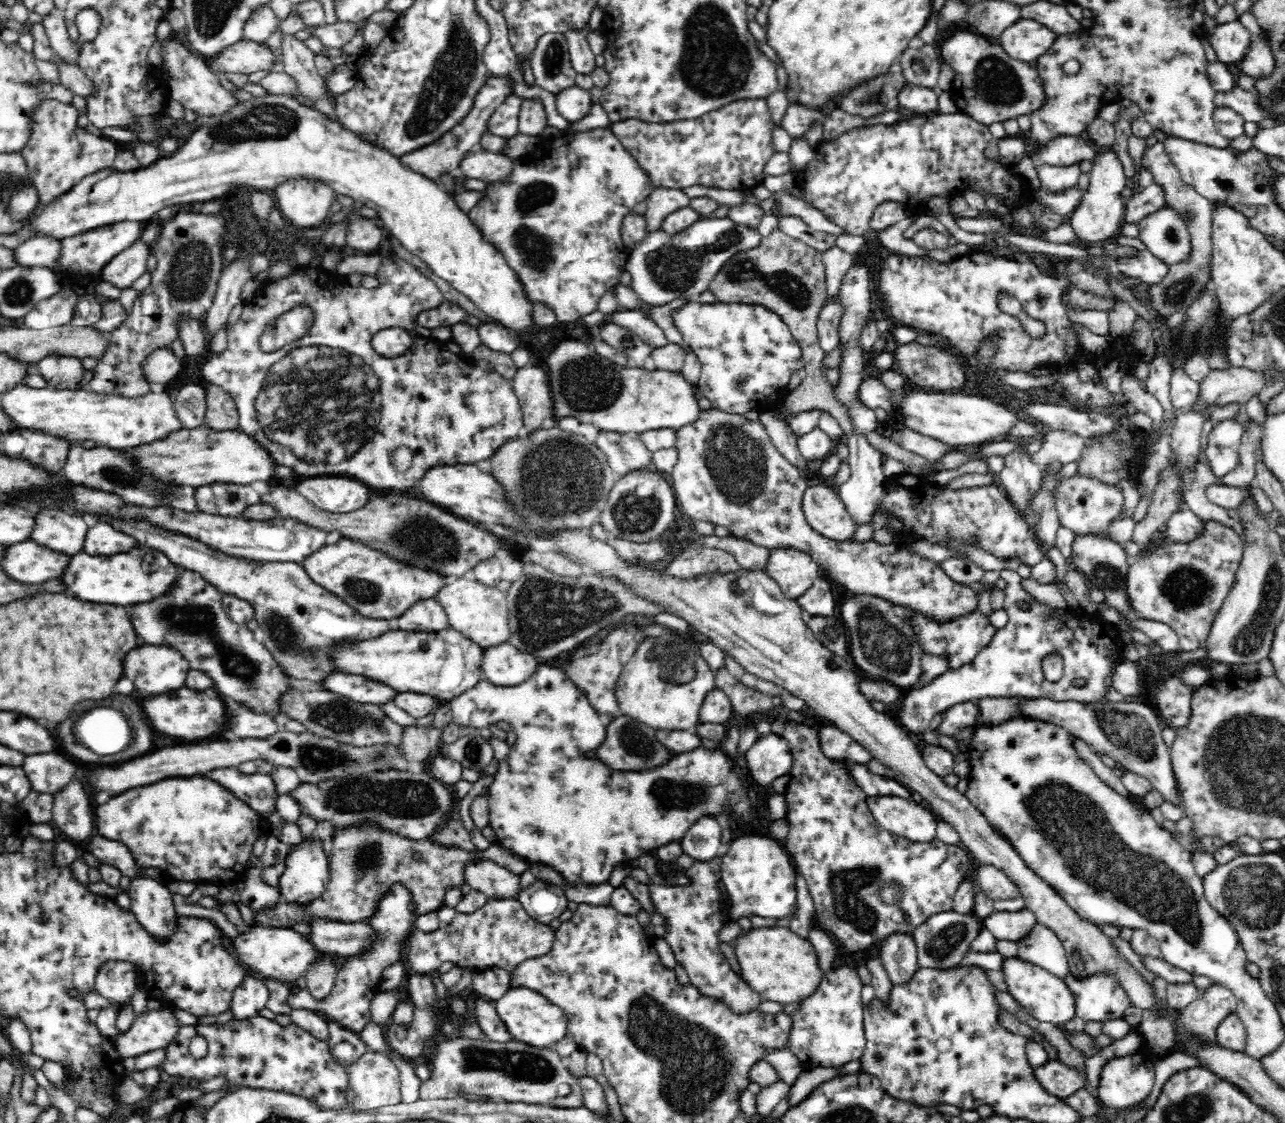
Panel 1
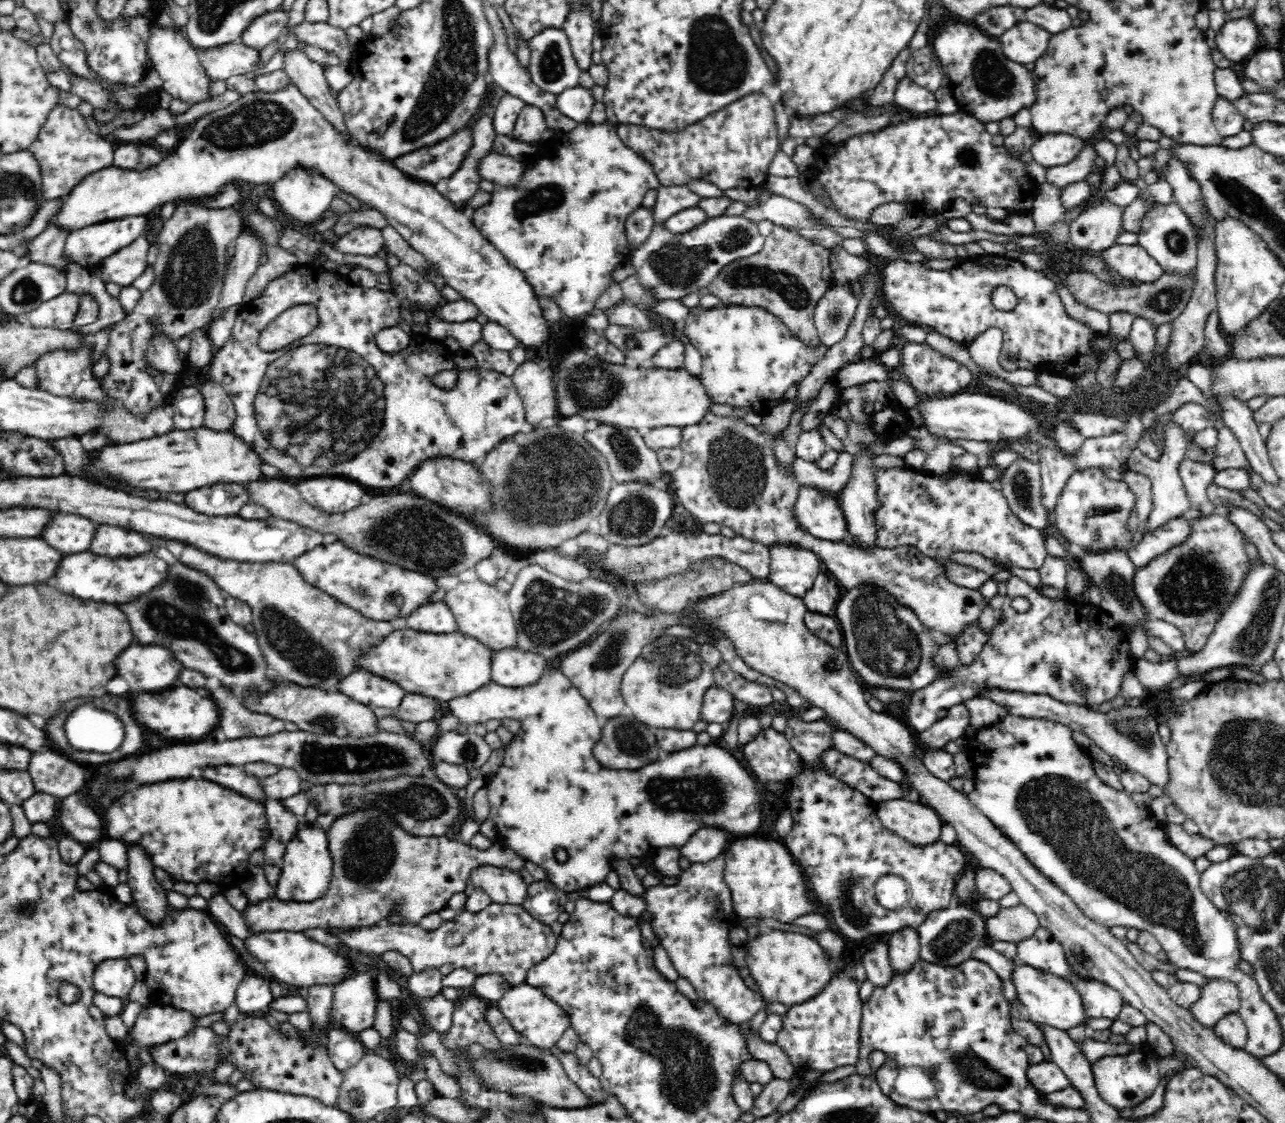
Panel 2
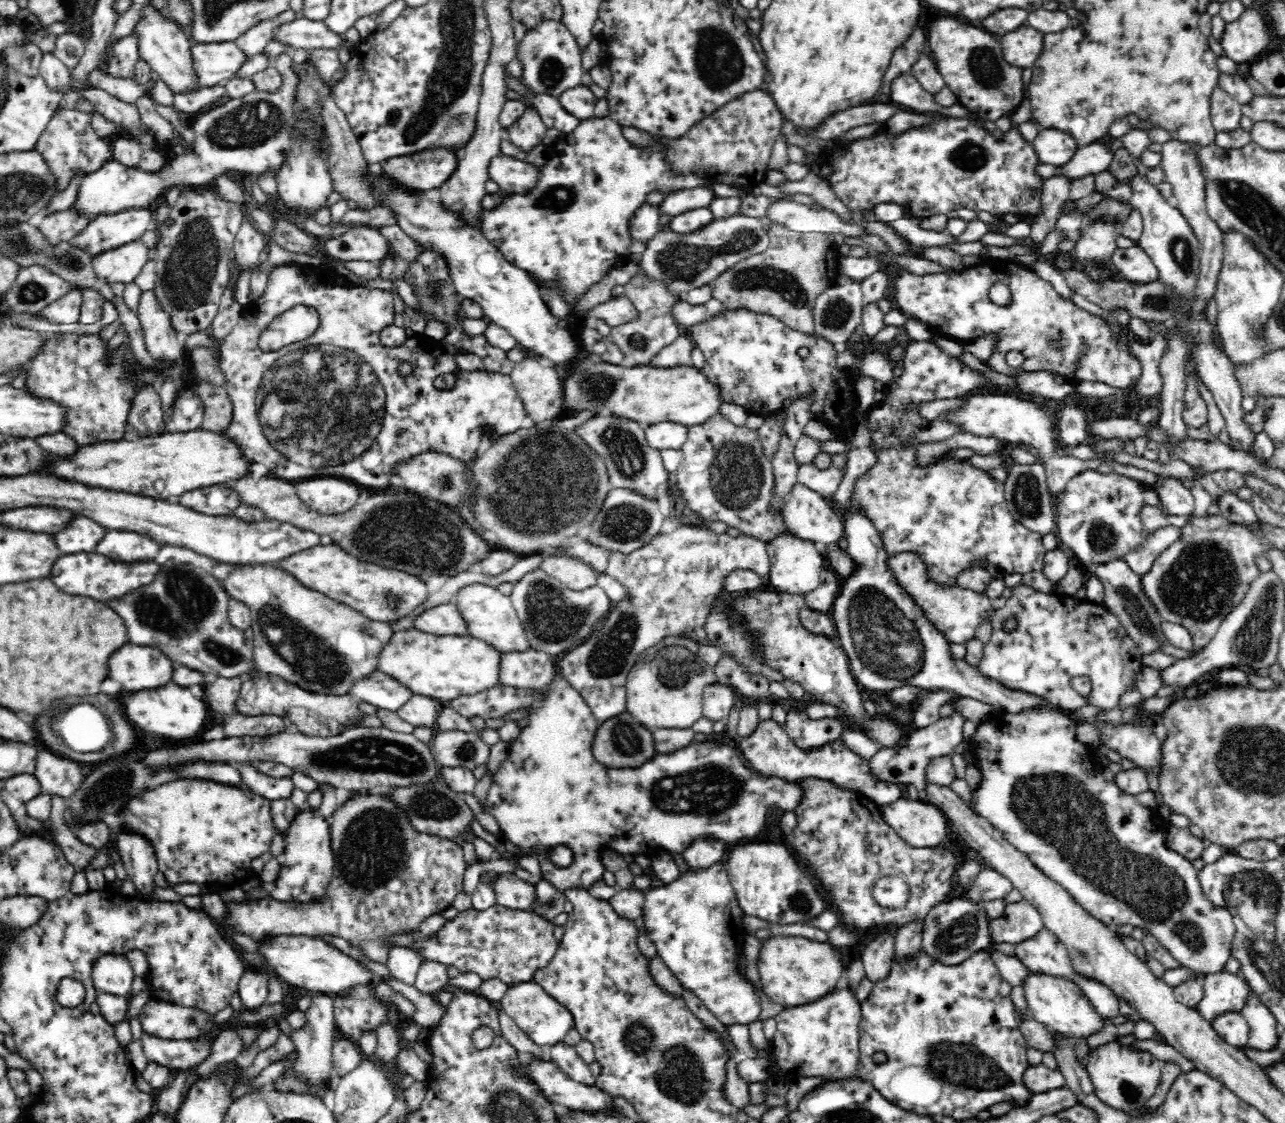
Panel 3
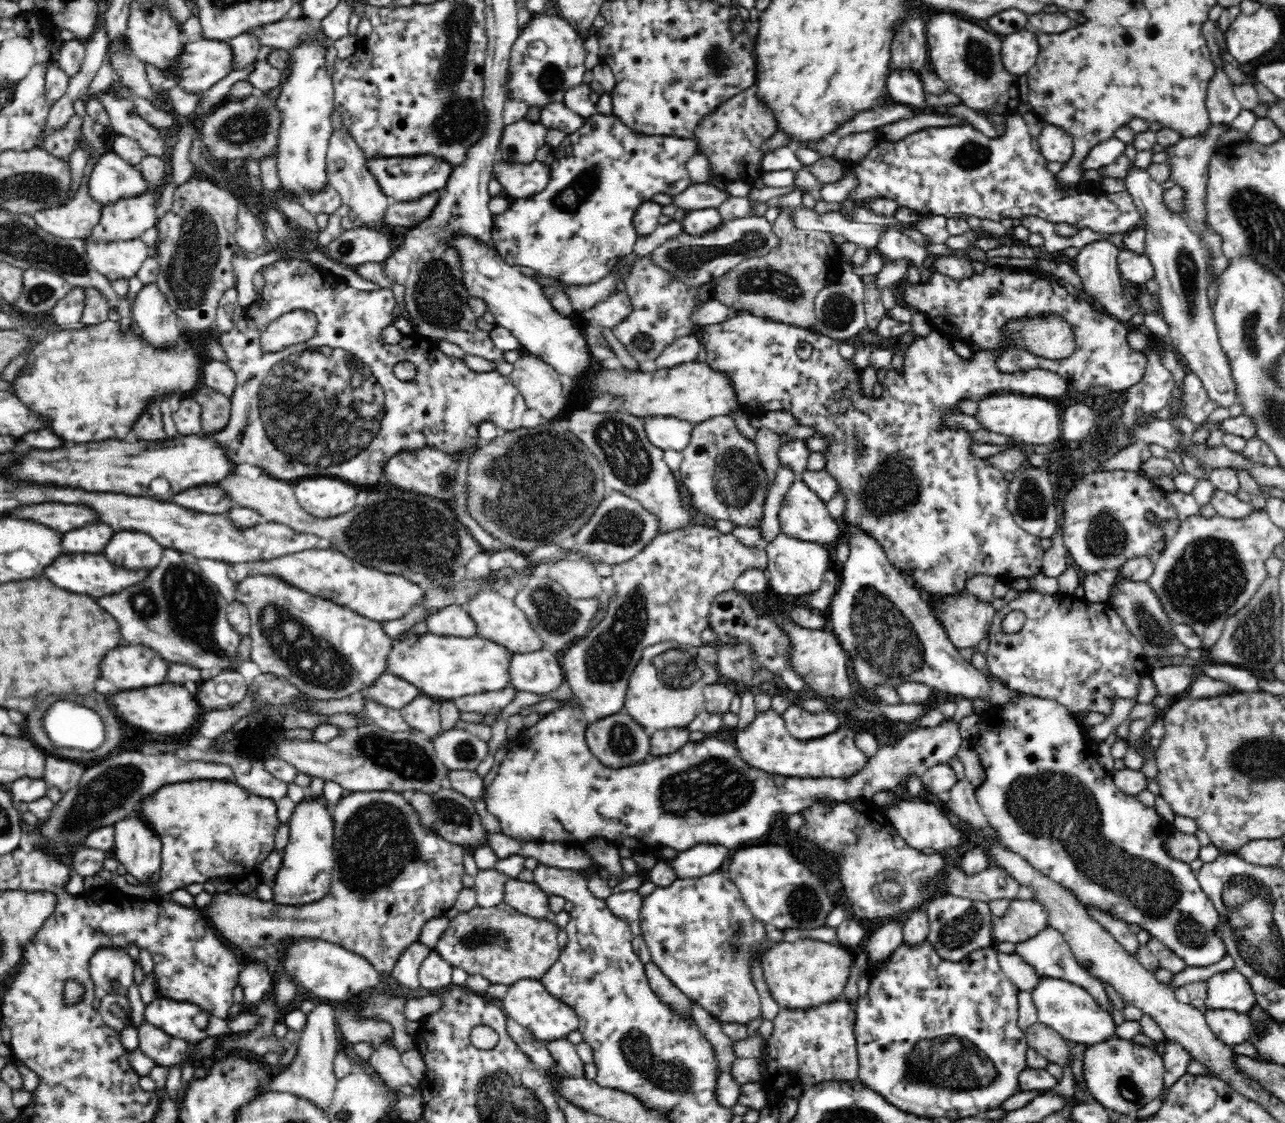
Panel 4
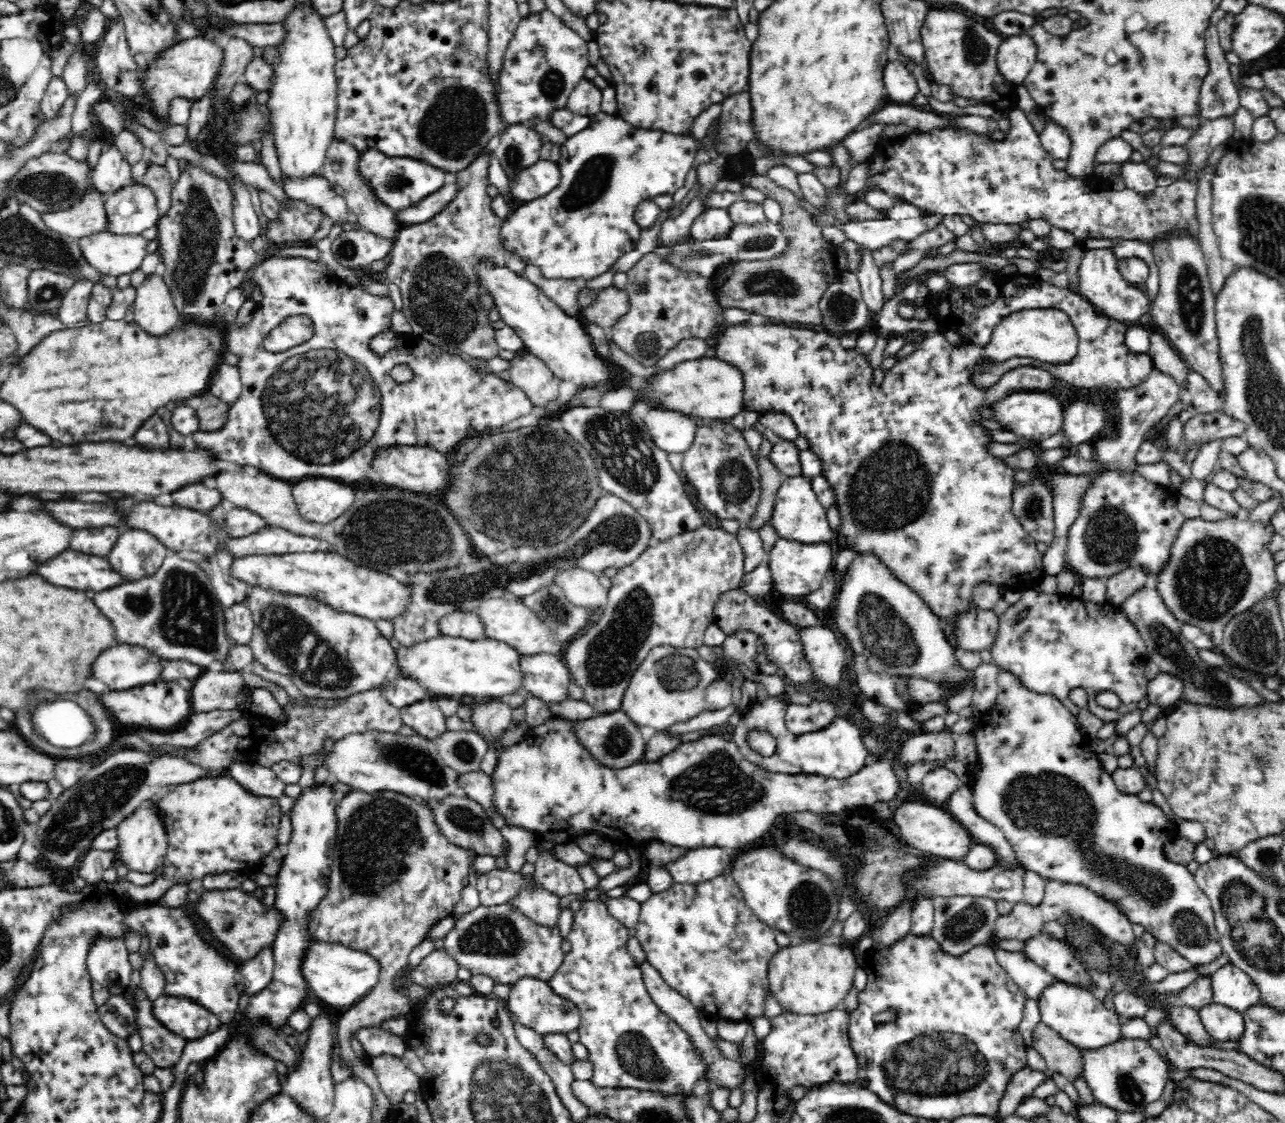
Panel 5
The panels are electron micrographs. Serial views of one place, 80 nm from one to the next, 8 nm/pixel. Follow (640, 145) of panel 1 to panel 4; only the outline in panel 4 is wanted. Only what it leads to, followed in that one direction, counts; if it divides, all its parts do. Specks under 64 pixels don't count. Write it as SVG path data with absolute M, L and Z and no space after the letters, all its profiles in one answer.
M753 86L730 98L694 127L690 140L694 143L695 154L706 156L712 172L724 182L744 182L754 187L763 178L762 160L767 154L764 144L779 132L779 128L773 109L757 92Z

